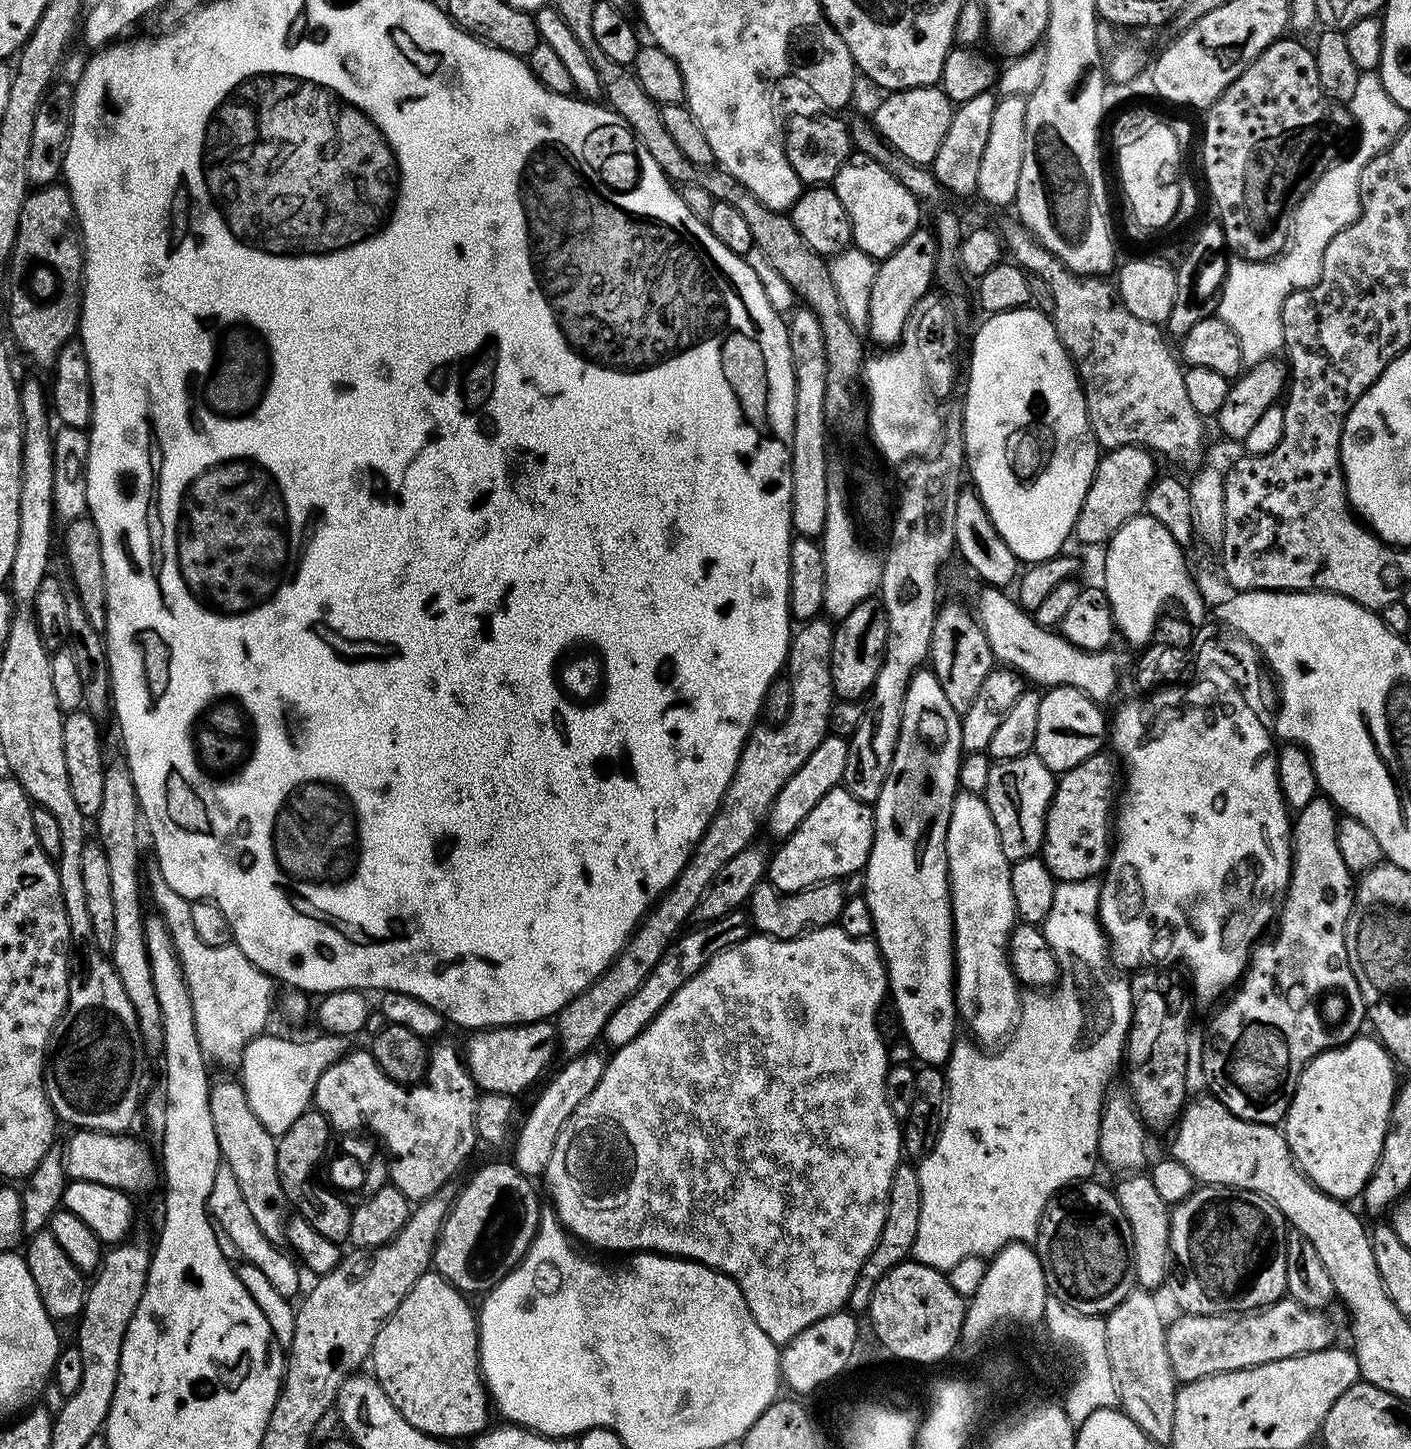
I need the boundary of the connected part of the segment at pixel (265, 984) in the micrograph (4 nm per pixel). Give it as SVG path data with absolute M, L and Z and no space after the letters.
M152 866L149 872L147 869L146 884L152 887L155 911L170 930L174 950L180 959L186 986L190 990L190 1002L194 1002L194 1026L198 1030L198 1042L204 1055L209 1061L217 1060L224 1068L235 1069L244 1057L244 1048L267 1029L264 1027L268 1024L272 1008L274 1012L274 981L268 973L254 966L235 943L206 946L206 942L198 942L198 934L190 919L190 901L170 890L159 867Z

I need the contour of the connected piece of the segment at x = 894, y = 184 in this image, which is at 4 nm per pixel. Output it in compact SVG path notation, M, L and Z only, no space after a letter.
M852 158L838 170L834 187L852 227L852 244L879 262L885 260L914 230L921 227L920 208L916 196L878 162L867 158Z

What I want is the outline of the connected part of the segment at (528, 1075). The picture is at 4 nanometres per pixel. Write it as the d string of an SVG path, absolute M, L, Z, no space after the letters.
M551 1019L535 1020L529 1024L504 1024L500 1028L482 1028L471 1033L472 1036L468 1040L468 1049L465 1047L462 1052L462 1059L468 1065L468 1073L472 1076L472 1081L475 1082L477 1089L480 1092L497 1092L498 1094L506 1094L507 1096L516 1098L519 1097L519 1092L524 1092L548 1067L552 1064L552 1059L557 1059L558 1056L558 1041L556 1038L556 1025Z

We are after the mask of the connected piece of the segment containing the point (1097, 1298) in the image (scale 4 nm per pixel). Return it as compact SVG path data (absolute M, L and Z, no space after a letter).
M1089 1178L1048 1199L1036 1231L1034 1247L1037 1258L1042 1262L1051 1299L1076 1313L1103 1317L1114 1311L1134 1289L1132 1235L1130 1222L1126 1222L1126 1214L1122 1214L1122 1206L1115 1191L1109 1185L1107 1188L1106 1185L1095 1184L1094 1181L1095 1179Z

